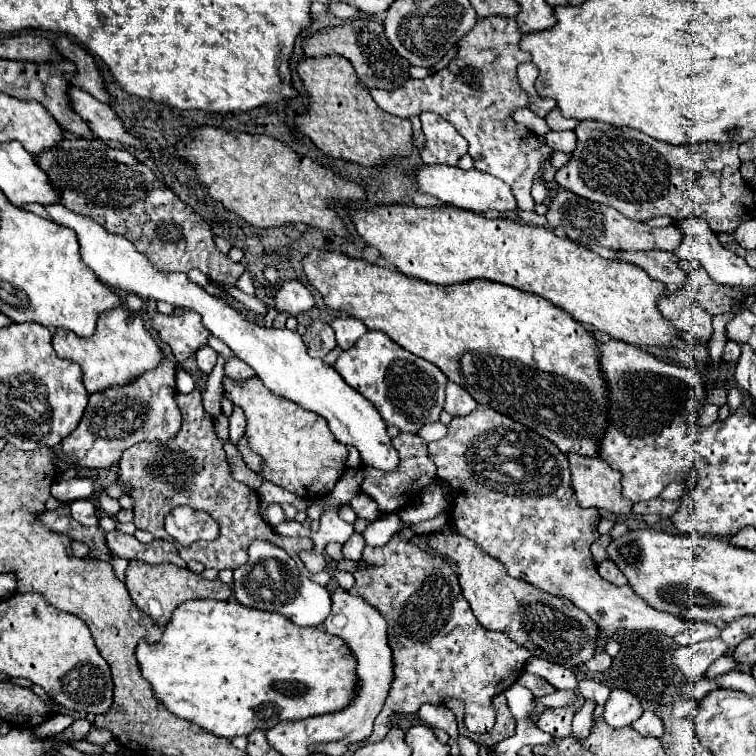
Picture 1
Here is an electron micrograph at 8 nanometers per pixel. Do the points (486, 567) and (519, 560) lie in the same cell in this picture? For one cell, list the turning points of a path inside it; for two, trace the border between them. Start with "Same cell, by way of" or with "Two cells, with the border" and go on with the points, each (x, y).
Two cells, with the border (462, 536), (472, 540), (483, 552), (486, 552), (486, 555), (499, 560), (509, 576), (525, 580), (525, 582), (529, 582), (535, 588), (545, 591)

